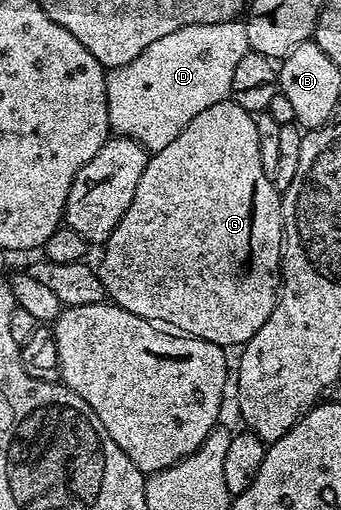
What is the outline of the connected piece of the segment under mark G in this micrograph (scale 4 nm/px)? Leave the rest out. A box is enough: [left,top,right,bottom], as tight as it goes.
[97,99,283,347]

